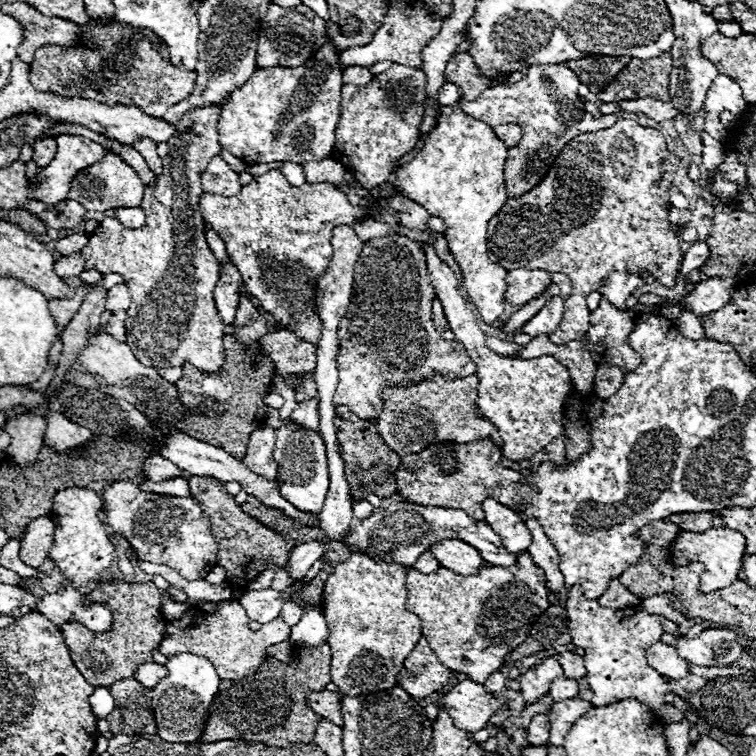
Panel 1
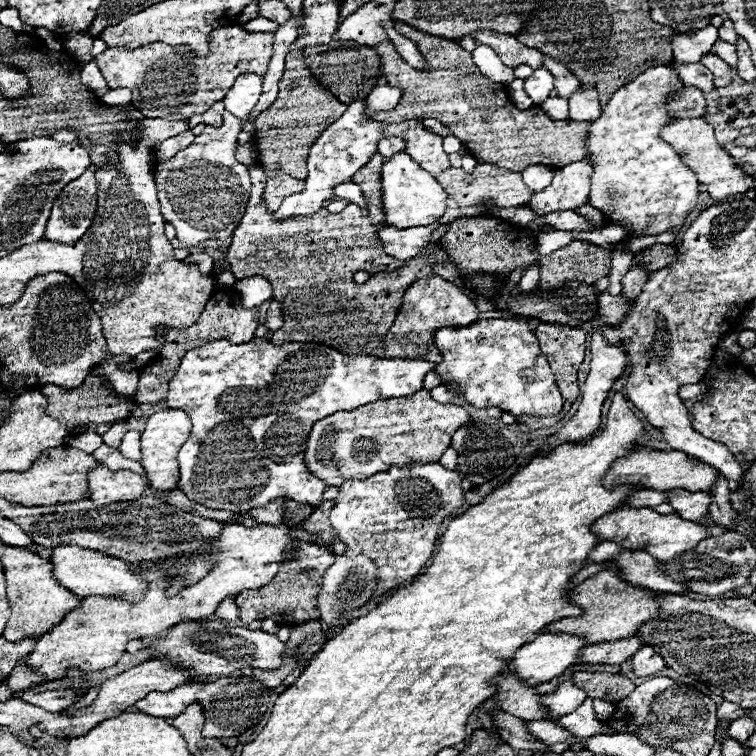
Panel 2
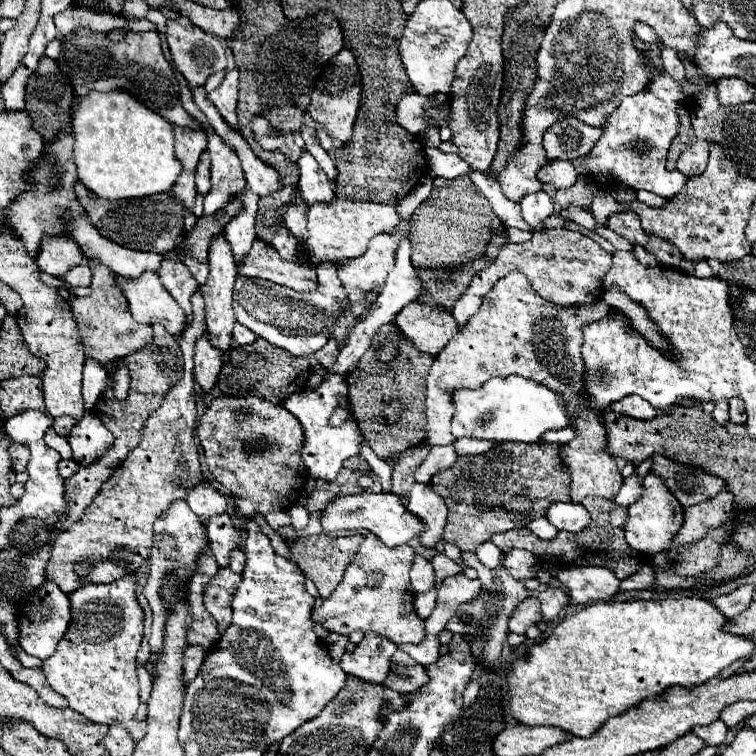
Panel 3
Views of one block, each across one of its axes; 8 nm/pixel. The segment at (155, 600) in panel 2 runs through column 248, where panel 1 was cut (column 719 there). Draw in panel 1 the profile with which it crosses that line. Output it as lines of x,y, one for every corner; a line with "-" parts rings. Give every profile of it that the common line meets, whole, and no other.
708,528
702,534
696,532
686,532
682,530
678,534
678,538
674,540
674,554
672,554
672,562
676,566
686,566
694,560
702,560
702,564
706,566
702,572
702,592
716,592
722,590
726,586
730,586
732,582
738,580
740,574
740,562
742,556
746,552
746,538
732,528

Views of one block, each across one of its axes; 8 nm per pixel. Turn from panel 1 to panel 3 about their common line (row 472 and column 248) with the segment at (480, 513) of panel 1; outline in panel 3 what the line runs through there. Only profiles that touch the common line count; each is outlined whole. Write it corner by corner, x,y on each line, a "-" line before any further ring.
220,396
204,410
196,434
212,478
228,488
234,498
236,516
252,518
270,510
286,510
290,502
296,504
300,498
308,480
298,454
304,434
296,416
284,406
258,396

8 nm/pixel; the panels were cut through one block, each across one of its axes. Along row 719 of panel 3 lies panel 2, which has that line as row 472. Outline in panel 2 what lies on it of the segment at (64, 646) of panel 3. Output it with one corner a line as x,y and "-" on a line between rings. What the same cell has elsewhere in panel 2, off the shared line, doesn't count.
96,464
88,472
88,496
96,504
138,500
146,486
148,480
132,470
110,470
106,464

